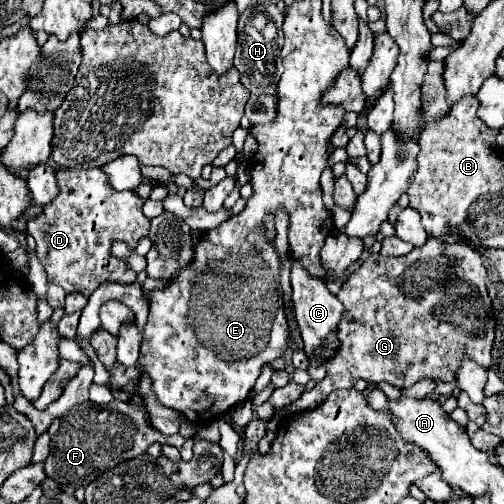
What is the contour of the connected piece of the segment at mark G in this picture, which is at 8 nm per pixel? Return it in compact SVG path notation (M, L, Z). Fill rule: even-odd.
M429 238L425 246L413 248L405 256L383 258L371 254L341 286L337 298L345 306L343 320L339 324L339 348L335 356L325 364L327 376L317 386L293 404L293 410L311 410L319 406L333 390L353 388L363 378L367 382L389 382L397 388L411 388L415 382L431 378L435 382L455 382L455 374L465 358L473 360L481 368L491 368L491 348L495 338L495 316L491 298L487 292L485 256L475 246L447 244L439 238Z

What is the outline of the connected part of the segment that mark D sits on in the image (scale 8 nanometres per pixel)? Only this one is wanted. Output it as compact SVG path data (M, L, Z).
M103 168L91 170L59 170L57 172L59 194L41 208L41 212L27 220L27 232L37 242L37 258L47 272L51 284L65 286L67 290L83 292L89 296L103 282L135 284L137 274L129 270L121 260L109 254L111 240L125 240L131 248L147 236L149 218L143 214L143 198L133 192L115 192L107 184Z

